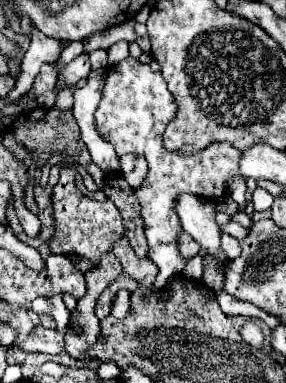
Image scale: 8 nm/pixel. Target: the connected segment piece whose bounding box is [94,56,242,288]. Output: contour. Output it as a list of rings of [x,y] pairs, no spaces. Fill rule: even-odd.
[[[128,56],[126,60],[110,66],[102,88],[102,100],[94,114],[98,134],[116,148],[116,154],[142,154],[148,162],[144,182],[138,188],[132,188],[132,192],[140,202],[140,218],[148,240],[148,258],[160,268],[156,288],[162,288],[170,276],[180,274],[188,262],[178,250],[182,226],[174,210],[176,198],[182,194],[194,194],[198,198],[218,202],[226,196],[230,178],[242,176],[238,168],[242,154],[228,142],[214,142],[196,154],[182,154],[164,148],[162,134],[176,117],[177,109],[176,100],[166,88],[162,74],[152,72],[148,64]]]

